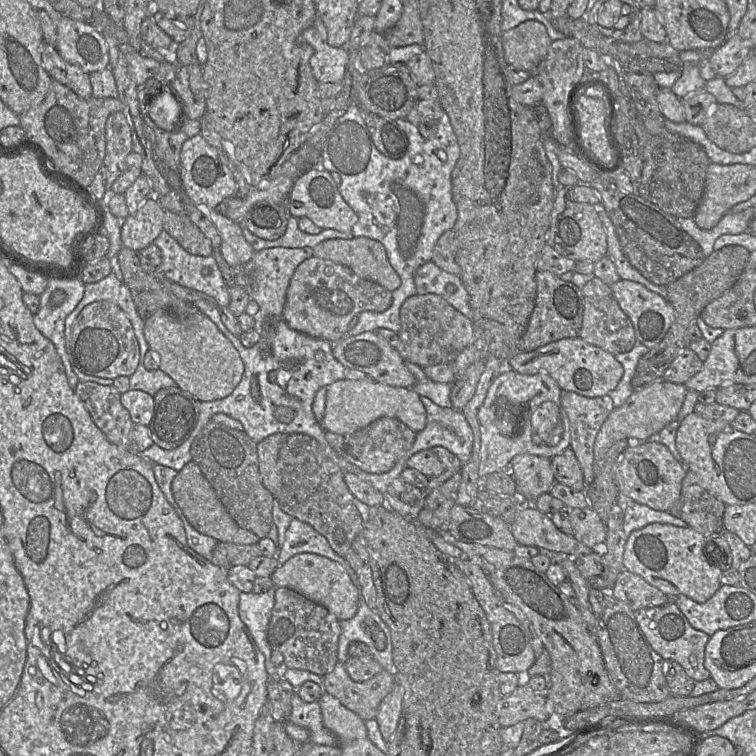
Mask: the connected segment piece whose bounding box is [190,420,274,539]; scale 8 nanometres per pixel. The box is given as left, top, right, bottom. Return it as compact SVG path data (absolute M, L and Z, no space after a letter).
M209 421L190 448L192 461L200 468L230 517L260 539L268 537L273 526L274 496L262 484L258 468L257 443L244 430L231 429Z

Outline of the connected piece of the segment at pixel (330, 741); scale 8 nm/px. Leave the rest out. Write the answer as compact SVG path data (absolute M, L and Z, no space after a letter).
M295 692L291 697L291 713L288 722L309 731L310 740L314 744L337 746L337 737L325 728L319 701L304 702Z

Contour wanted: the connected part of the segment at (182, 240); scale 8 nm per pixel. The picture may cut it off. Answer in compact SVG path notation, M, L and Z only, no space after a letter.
M164 212L164 231L188 253L208 257L214 252L211 242L185 214Z

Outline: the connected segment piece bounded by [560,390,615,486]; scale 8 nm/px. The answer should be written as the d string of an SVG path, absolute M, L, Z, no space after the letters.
M566 390L561 391L560 399L569 419L570 448L582 468L587 486L595 478L593 462L597 434L615 403L611 395L589 398Z

